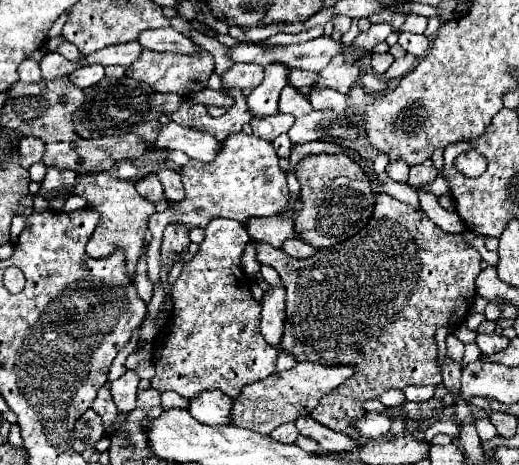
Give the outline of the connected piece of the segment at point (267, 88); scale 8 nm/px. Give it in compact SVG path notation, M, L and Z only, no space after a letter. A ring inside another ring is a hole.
M265 66L263 82L257 88L253 88L247 96L247 108L253 114L253 118L263 118L279 112L277 100L283 86L287 86L287 70L289 66Z

